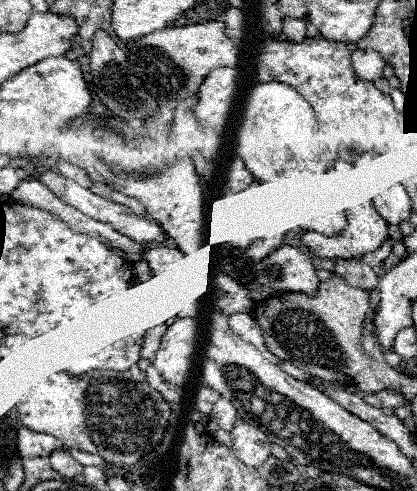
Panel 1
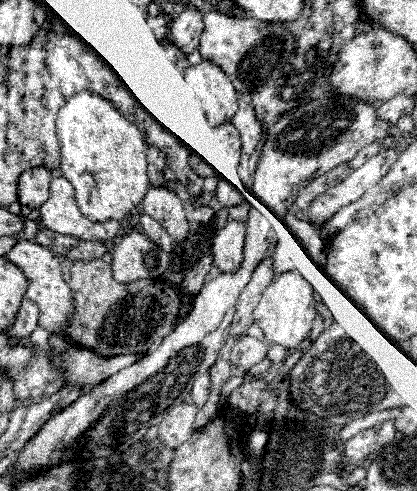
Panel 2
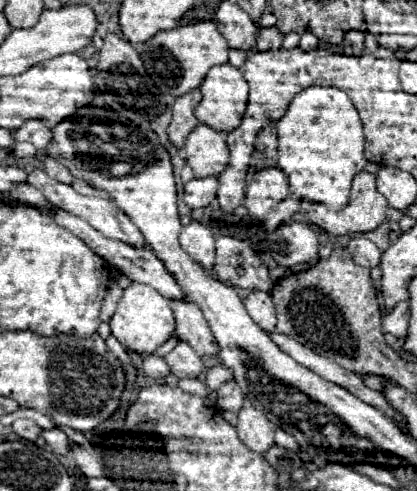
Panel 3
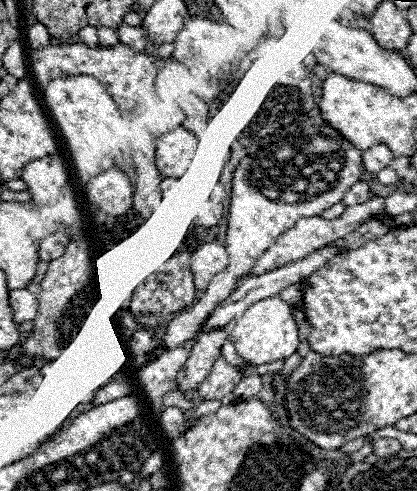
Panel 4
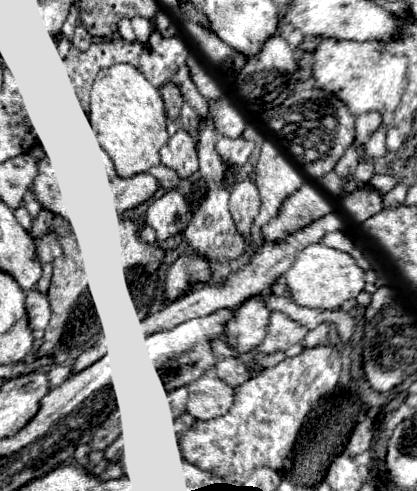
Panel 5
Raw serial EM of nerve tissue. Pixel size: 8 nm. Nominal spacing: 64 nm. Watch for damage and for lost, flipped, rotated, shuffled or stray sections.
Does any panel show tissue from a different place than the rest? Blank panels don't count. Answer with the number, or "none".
none

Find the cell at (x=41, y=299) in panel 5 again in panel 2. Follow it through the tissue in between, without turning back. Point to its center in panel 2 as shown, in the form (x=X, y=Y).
(x=26, y=318)

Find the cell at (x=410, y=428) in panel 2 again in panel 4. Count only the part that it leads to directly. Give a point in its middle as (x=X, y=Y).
(x=384, y=449)

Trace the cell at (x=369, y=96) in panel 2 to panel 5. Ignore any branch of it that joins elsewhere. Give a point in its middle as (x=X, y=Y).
(x=403, y=75)

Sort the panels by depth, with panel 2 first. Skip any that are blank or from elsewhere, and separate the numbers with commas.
2, 1, 3, 4, 5

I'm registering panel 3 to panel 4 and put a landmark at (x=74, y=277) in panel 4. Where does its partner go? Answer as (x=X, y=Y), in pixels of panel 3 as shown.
(x=345, y=289)

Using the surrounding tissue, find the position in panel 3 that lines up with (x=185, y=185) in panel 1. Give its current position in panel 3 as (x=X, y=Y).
(x=160, y=182)

